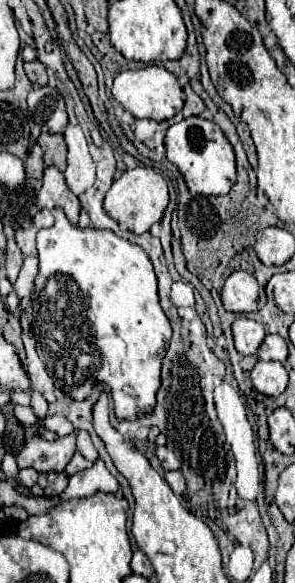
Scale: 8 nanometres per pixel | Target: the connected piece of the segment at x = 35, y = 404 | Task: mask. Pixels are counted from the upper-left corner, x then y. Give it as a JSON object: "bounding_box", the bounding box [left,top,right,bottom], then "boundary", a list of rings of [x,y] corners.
{"bounding_box":[30,392,48,420],"boundary":[[[32,392],[32,404],[30,404],[32,408],[34,408],[34,412],[36,412],[36,416],[38,416],[38,420],[44,420],[44,416],[46,416],[46,410],[48,410],[48,402],[44,400],[44,396],[40,394],[40,392]]]}

